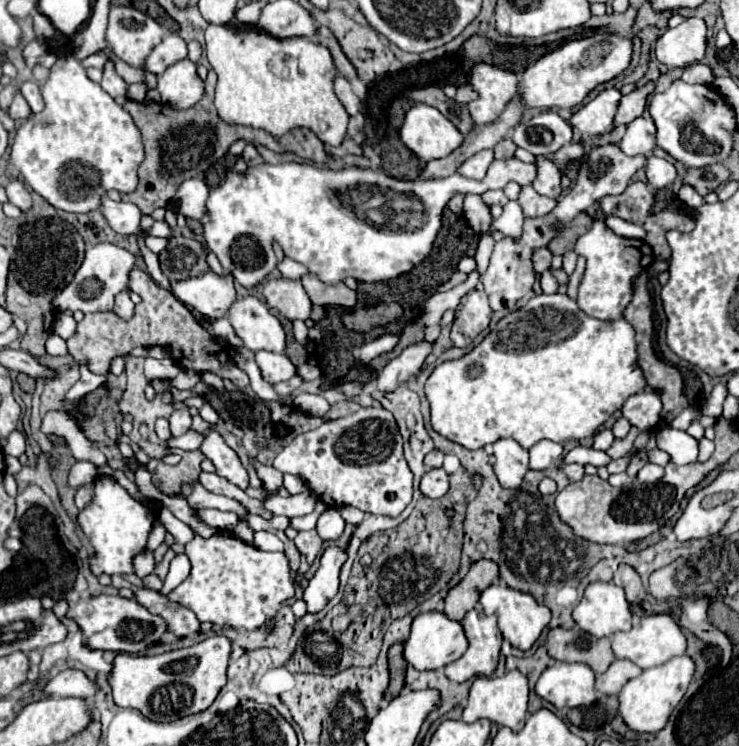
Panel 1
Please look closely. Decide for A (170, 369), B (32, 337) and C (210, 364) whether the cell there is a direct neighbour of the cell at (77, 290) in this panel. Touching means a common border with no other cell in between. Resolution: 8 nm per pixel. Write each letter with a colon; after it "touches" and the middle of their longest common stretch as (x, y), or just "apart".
A: apart
B: touches (68, 282)
C: touches (98, 311)

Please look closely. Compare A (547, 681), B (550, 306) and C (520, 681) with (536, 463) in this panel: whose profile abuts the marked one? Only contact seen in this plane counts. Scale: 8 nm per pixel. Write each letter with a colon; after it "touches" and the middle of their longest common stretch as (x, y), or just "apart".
A: apart
B: touches (546, 439)
C: apart

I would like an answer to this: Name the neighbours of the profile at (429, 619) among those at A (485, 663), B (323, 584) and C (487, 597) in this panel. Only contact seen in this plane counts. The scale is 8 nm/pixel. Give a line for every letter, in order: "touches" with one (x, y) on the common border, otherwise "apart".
A: touches (466, 648)
B: apart
C: apart

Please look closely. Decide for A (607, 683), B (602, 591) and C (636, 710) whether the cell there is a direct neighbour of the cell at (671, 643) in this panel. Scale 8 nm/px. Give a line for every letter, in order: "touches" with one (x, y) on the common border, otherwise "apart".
A: touches (630, 661)
B: touches (622, 630)
C: touches (664, 662)

